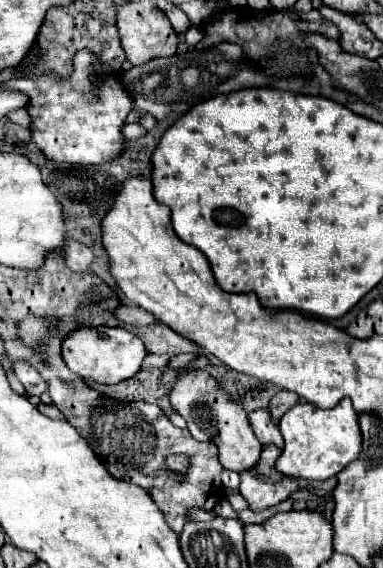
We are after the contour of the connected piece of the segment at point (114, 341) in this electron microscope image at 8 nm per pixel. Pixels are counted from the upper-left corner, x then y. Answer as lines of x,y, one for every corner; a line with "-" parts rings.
122,327
78,329
76,333
68,333
68,337
64,337
62,341
62,359
68,365
68,369
82,379
92,379
104,385
114,385
134,377
144,357
146,357
146,349
140,337
132,335

